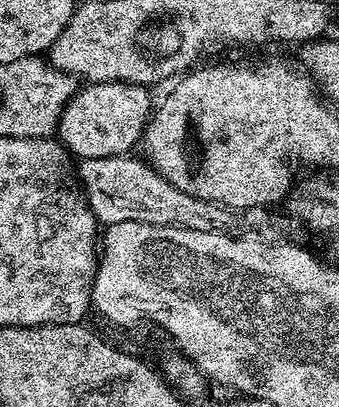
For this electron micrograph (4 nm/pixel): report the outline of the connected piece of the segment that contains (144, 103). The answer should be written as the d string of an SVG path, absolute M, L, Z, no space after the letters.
M122 80L89 84L78 91L63 110L59 125L60 143L81 160L132 153L133 147L142 143L145 127L155 111L155 100L149 97L149 92L144 84L125 84Z

